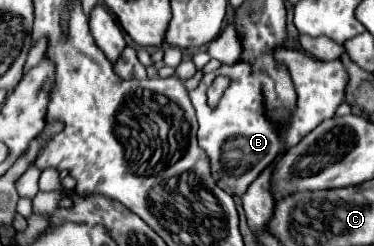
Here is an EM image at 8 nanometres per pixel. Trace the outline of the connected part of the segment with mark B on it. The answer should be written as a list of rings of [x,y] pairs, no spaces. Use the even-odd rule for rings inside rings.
[[[277,46],[273,52],[273,58],[279,64],[285,64],[297,92],[297,106],[289,116],[291,118],[289,122],[277,124],[271,118],[267,118],[267,112],[263,108],[261,84],[255,80],[249,62],[235,62],[231,66],[221,66],[217,72],[205,74],[199,86],[193,92],[189,92],[189,98],[193,102],[193,108],[199,120],[199,132],[197,132],[199,146],[209,156],[211,174],[215,182],[231,196],[243,196],[249,184],[267,166],[271,166],[281,152],[295,146],[321,120],[333,118],[337,106],[345,100],[345,86],[349,82],[349,74],[339,58],[323,62],[313,58],[307,52],[293,50],[287,46]],[[217,76],[227,76],[231,82],[229,82],[229,88],[223,92],[221,100],[217,102],[217,106],[209,108],[207,86],[211,86],[211,82]]]

